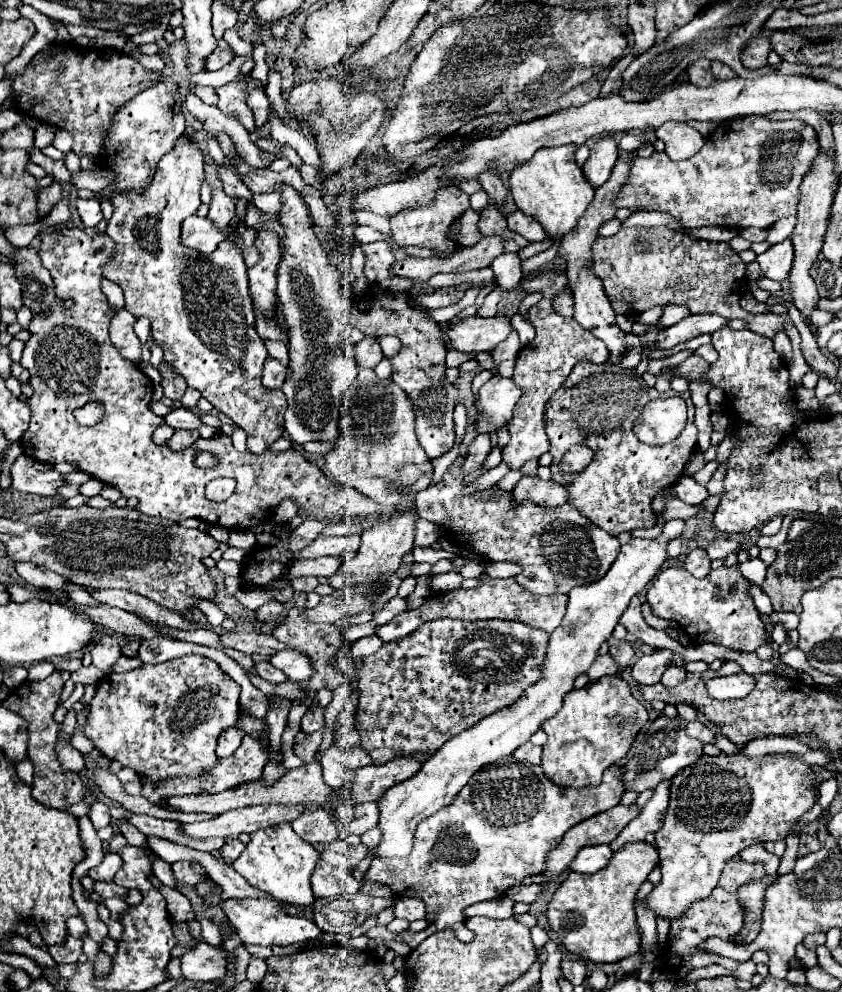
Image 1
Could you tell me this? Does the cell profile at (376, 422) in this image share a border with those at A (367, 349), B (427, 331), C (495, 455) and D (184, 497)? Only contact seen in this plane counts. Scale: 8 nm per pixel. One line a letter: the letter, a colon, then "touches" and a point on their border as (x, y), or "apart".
A: touches (366, 367)
B: touches (414, 418)
C: apart
D: touches (367, 497)

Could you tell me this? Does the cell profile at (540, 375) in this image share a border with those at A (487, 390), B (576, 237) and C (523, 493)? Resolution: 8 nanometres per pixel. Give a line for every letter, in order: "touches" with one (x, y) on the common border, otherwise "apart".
A: touches (517, 402)
B: touches (593, 335)
C: touches (530, 476)

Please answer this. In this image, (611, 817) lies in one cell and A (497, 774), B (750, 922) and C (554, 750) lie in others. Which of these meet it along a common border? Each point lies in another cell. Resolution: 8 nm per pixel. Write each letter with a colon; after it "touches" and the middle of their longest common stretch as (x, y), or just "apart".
A: touches (571, 828)
B: apart
C: apart

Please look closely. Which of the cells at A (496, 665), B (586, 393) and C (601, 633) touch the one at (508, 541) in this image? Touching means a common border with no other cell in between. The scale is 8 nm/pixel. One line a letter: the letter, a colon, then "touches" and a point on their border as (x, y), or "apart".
A: apart
B: touches (589, 520)
C: touches (597, 579)

